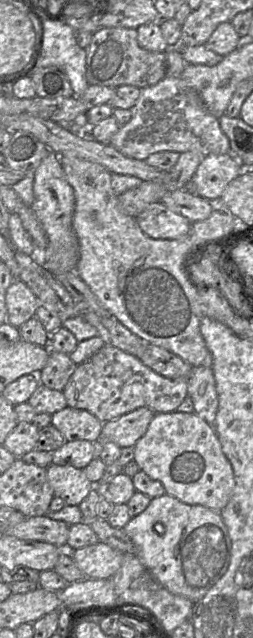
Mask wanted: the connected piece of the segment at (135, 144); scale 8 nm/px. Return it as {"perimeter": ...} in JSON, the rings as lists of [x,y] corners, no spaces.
{"perimeter":[[[168,75],[155,85],[140,88],[140,95],[132,108],[132,119],[120,127],[110,145],[137,160],[146,160],[162,151],[192,151],[203,157],[230,153],[229,140],[220,128],[219,118],[208,111],[190,84],[180,77]]]}

